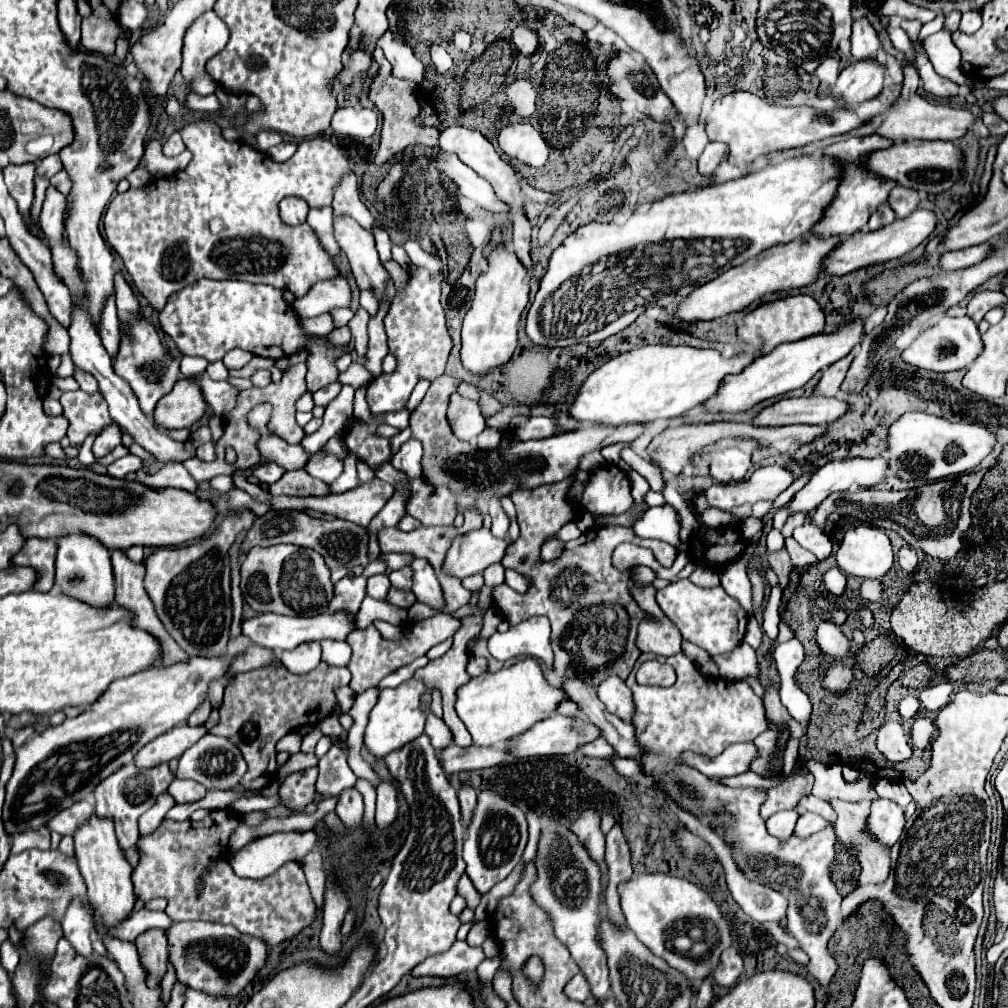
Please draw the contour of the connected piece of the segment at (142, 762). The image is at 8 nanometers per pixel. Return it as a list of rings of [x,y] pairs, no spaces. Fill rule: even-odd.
[[[185,723],[177,725],[175,729],[171,729],[171,733],[163,733],[155,741],[147,743],[147,747],[139,749],[139,753],[135,753],[133,763],[139,765],[139,769],[149,769],[159,763],[167,763],[175,757],[181,757],[183,751],[195,745],[205,733],[207,733],[205,725],[197,725],[197,727]]]

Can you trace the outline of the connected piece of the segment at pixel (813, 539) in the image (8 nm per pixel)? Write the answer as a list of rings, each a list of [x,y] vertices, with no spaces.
[[[805,521],[807,525],[811,525],[809,529],[811,529],[811,537],[805,541],[805,539],[797,539],[795,537],[795,533],[793,533],[793,539],[801,545],[801,547],[805,547],[805,549],[809,549],[817,559],[827,559],[829,557],[829,553],[831,553],[831,541],[829,541],[829,537],[827,535],[823,535],[821,533],[821,529],[813,523],[813,521]]]

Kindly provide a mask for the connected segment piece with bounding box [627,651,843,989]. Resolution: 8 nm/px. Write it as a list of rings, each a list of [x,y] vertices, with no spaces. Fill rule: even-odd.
[[[681,651],[671,657],[657,657],[653,653],[641,653],[637,659],[627,687],[633,691],[635,701],[635,731],[641,747],[645,749],[643,763],[645,775],[649,781],[655,781],[659,791],[677,801],[685,811],[693,815],[709,817],[717,809],[725,809],[735,815],[733,829],[723,833],[733,843],[733,855],[739,869],[753,881],[773,887],[783,893],[789,901],[787,919],[789,919],[789,933],[799,941],[801,949],[809,955],[807,971],[817,979],[823,989],[829,989],[829,983],[835,975],[837,963],[827,951],[827,941],[837,931],[841,921],[839,905],[841,895],[835,889],[829,877],[829,865],[833,865],[835,857],[835,831],[833,825],[827,825],[823,831],[799,839],[791,837],[787,843],[779,843],[773,835],[767,833],[765,823],[759,815],[759,807],[765,799],[765,789],[731,789],[717,783],[717,779],[709,779],[699,771],[677,765],[681,751],[695,751],[699,755],[717,757],[733,743],[753,741],[767,729],[765,709],[761,699],[753,693],[753,689],[745,681],[727,681],[721,677],[705,677],[699,673],[695,663],[687,659]],[[647,659],[659,659],[663,663],[673,665],[677,671],[677,681],[671,687],[639,687],[636,681],[637,669]]]

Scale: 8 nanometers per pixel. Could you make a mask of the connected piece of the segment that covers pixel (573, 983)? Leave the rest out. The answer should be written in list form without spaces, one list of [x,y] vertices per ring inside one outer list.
[[[573,977],[567,987],[565,987],[565,993],[569,999],[577,999],[577,1001],[585,1001],[589,995],[591,995],[591,989],[587,985],[587,979],[585,977]]]

